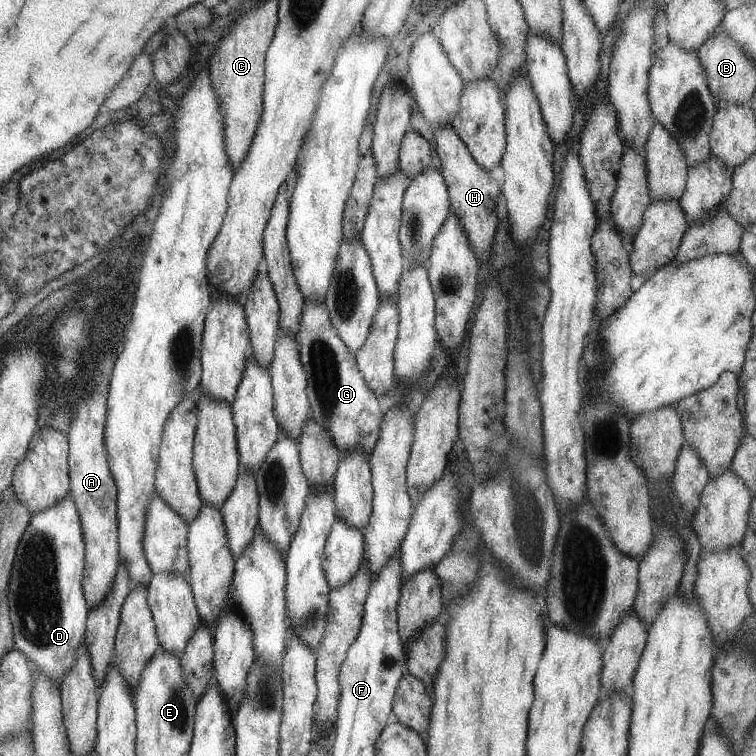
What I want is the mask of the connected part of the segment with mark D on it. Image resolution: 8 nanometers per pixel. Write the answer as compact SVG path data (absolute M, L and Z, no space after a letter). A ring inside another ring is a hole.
M68 491L68 494L56 504L48 506L42 512L32 514L31 523L28 524L19 542L10 572L10 582L8 582L8 604L10 604L15 648L27 656L36 671L46 674L59 685L64 674L68 674L70 668L74 666L76 650L83 646L87 627L89 608L82 590L84 558L86 558L86 547L80 512L76 508L72 494Z

